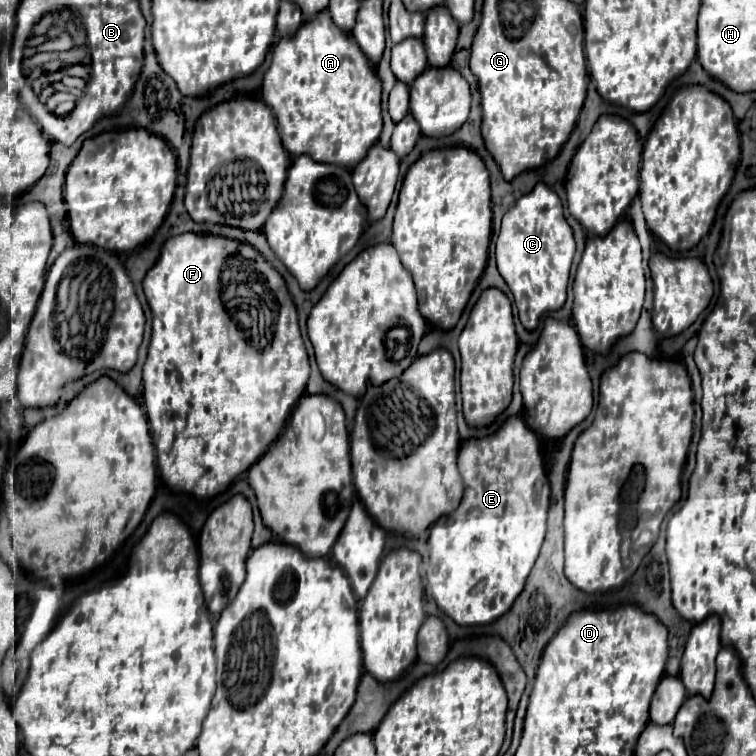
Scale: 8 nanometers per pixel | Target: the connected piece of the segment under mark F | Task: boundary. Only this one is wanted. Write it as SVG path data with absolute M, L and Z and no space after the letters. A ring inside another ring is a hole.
M182 233L182 235L172 237L164 243L160 259L156 261L156 265L144 277L144 293L146 293L148 305L152 309L154 321L152 321L152 341L150 341L150 347L148 347L148 359L144 363L144 393L142 393L142 399L144 399L148 423L150 423L152 441L156 445L160 477L170 489L192 493L198 499L212 499L212 497L220 495L226 487L230 487L238 475L248 471L268 451L268 447L282 433L282 429L284 429L284 425L286 425L286 421L292 413L292 407L296 407L298 399L304 395L310 365L308 365L308 355L306 355L304 341L302 341L302 335L300 335L300 329L298 329L296 307L290 299L290 293L288 293L286 283L280 277L280 273L254 247L238 243L238 241L230 241L226 237L196 235L196 233Z

